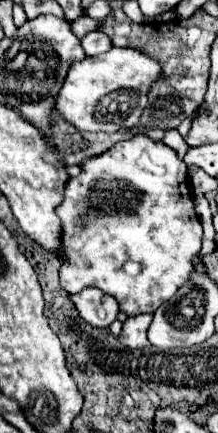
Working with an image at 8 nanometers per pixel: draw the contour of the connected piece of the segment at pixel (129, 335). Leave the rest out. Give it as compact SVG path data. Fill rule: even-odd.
M143 314L143 316L131 316L125 320L121 334L117 336L119 342L123 342L127 348L147 348L149 340L147 340L147 328L151 324L151 314Z

